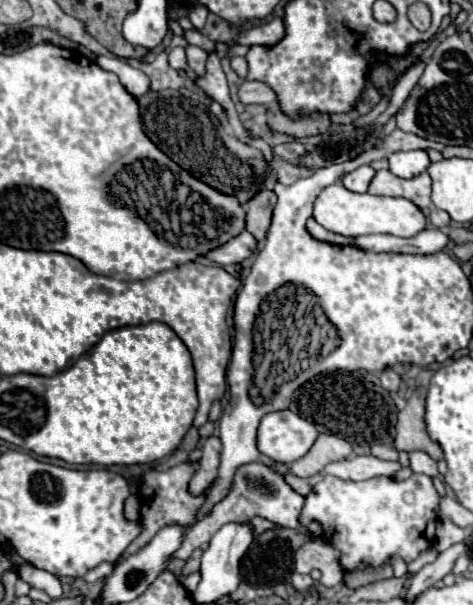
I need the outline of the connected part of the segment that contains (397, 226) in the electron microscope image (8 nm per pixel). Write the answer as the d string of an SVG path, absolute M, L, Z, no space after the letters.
M341 181L323 189L313 203L313 219L325 229L345 235L359 237L369 233L389 233L395 237L415 237L427 225L425 215L407 199L401 197L375 197L369 193L353 193L345 189Z

